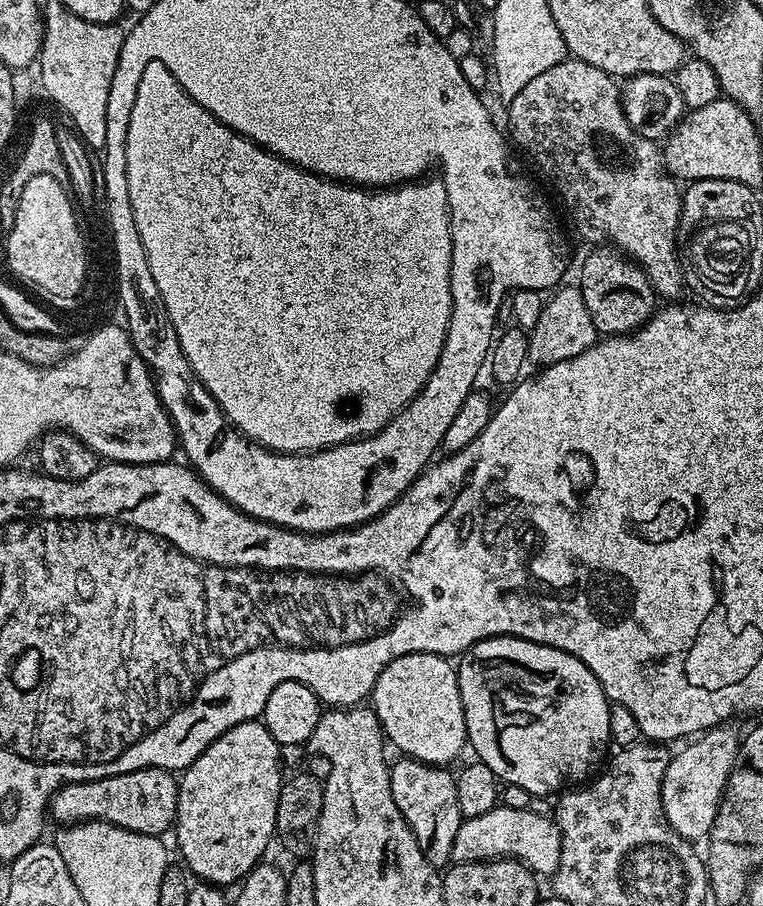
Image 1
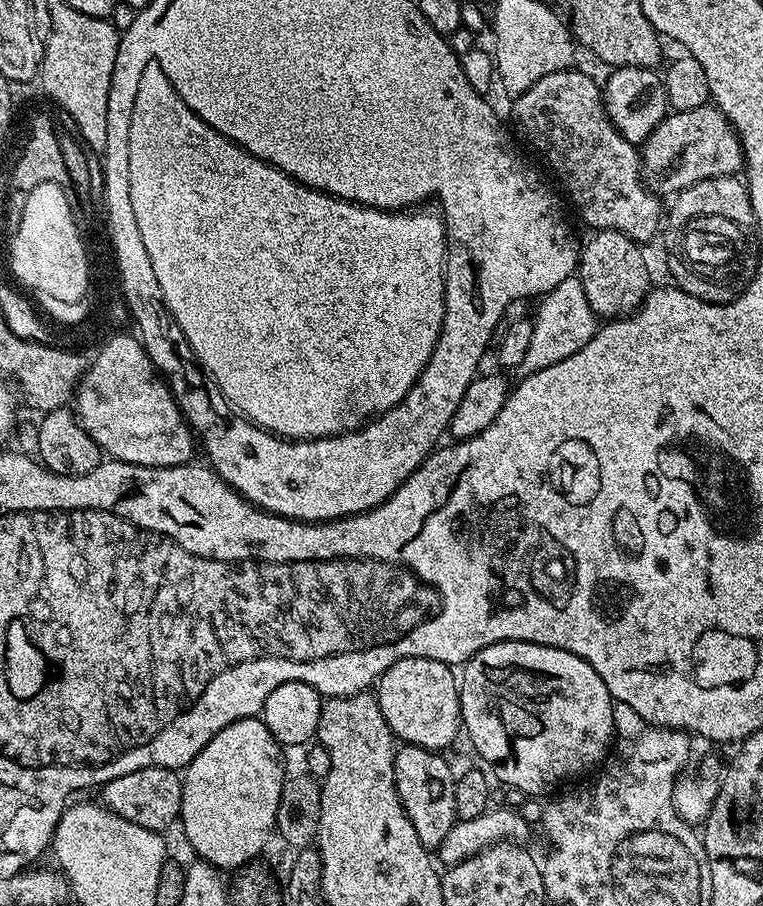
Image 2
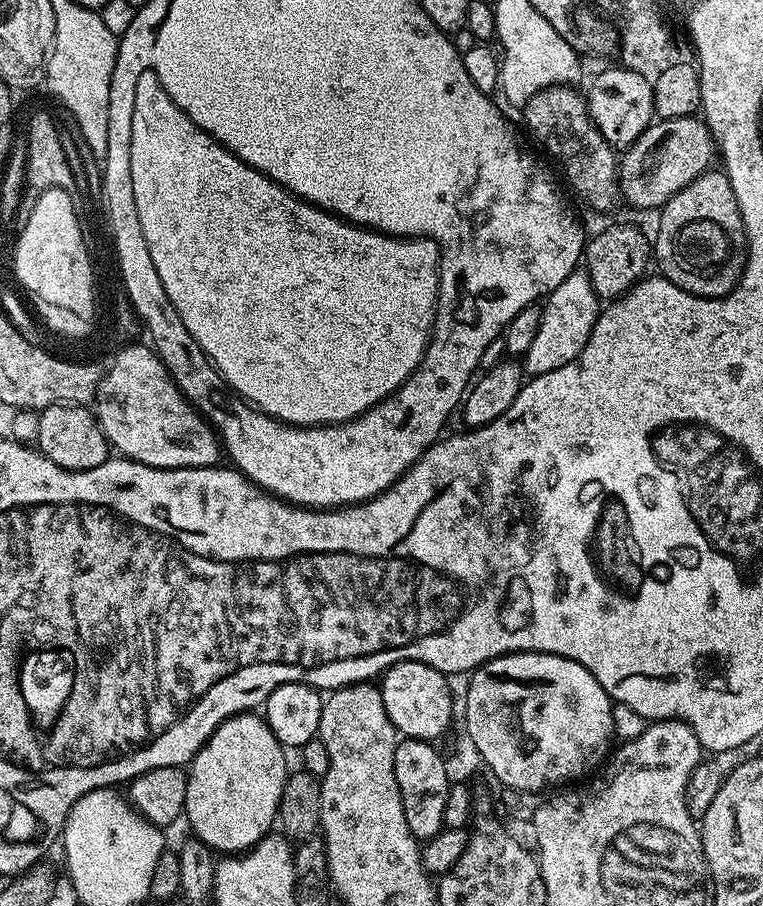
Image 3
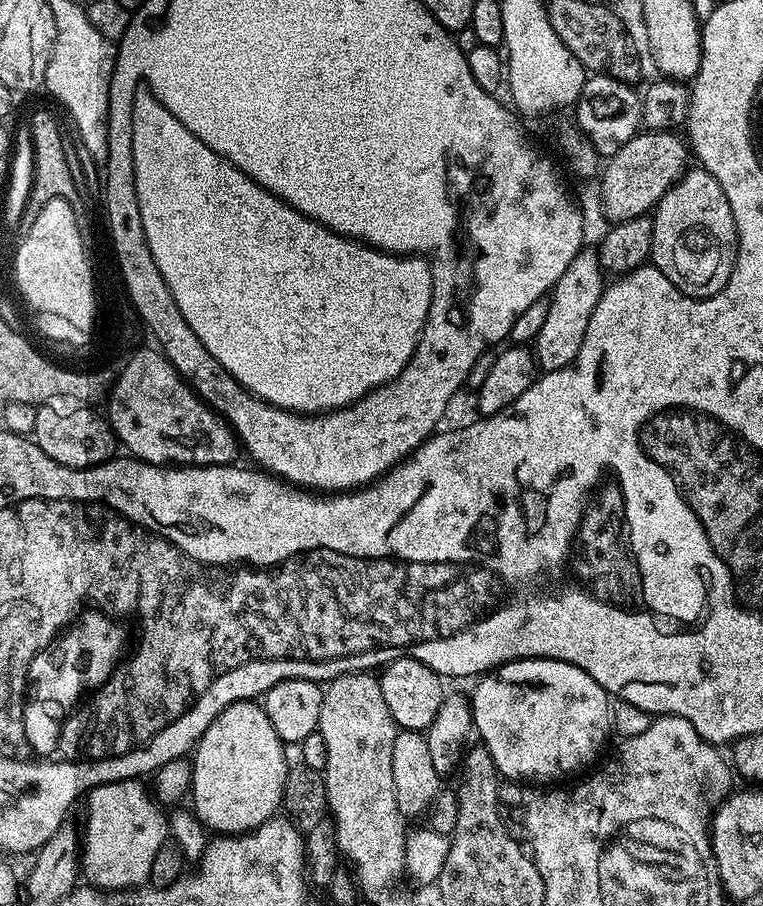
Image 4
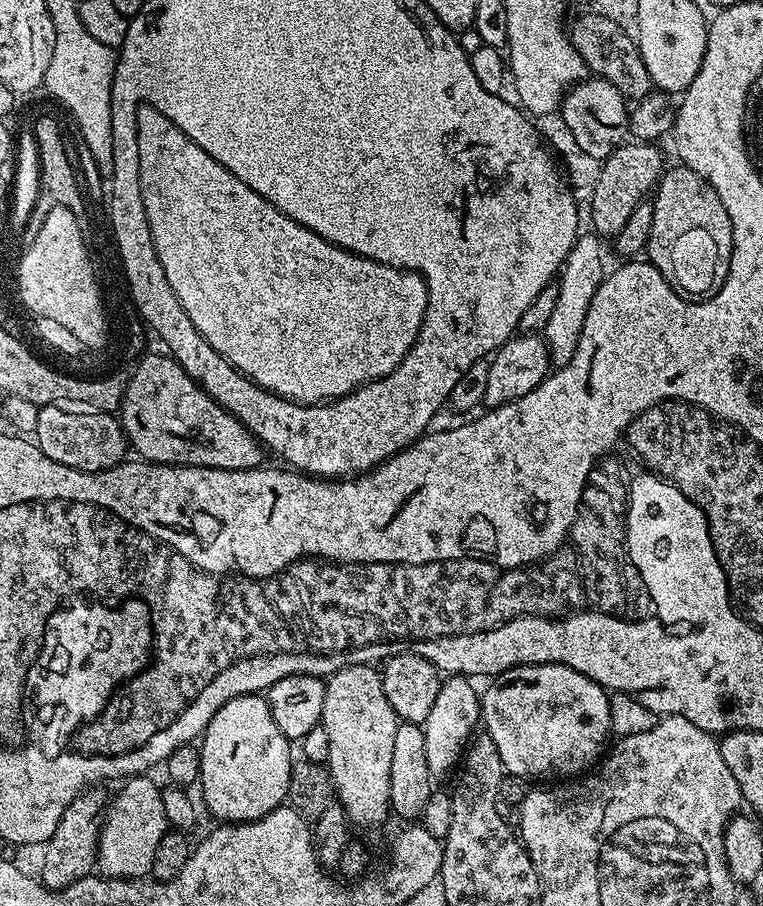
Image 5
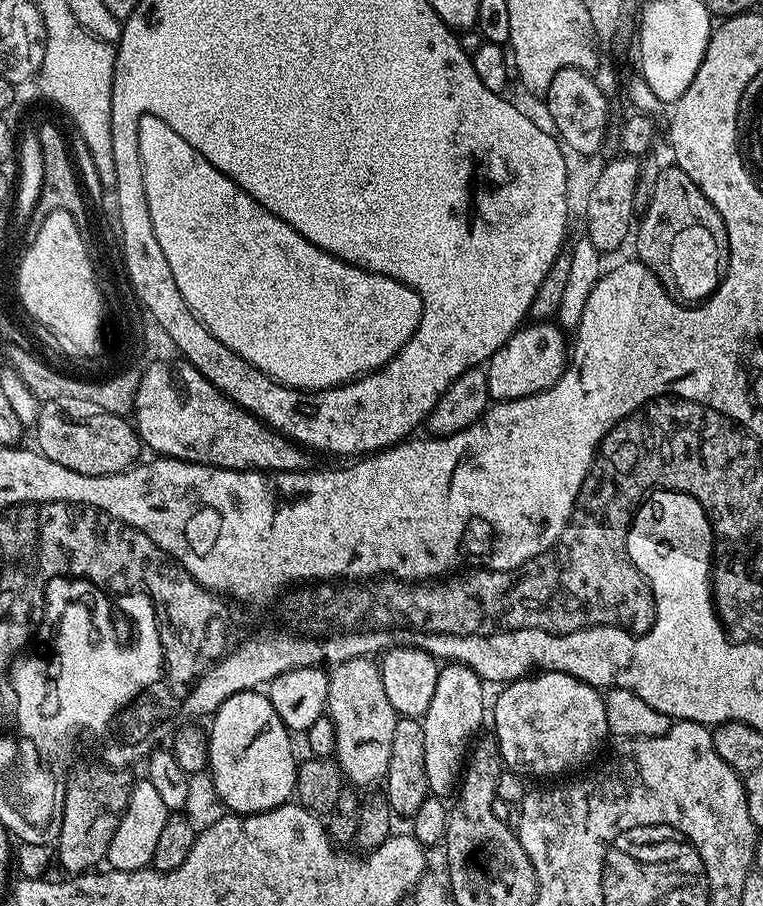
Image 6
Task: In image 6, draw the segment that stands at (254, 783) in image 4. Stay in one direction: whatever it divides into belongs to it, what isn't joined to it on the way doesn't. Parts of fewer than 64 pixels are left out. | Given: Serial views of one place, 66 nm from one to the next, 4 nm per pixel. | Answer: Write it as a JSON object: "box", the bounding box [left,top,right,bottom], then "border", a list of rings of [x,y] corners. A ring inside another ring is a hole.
{"box":[208,690,298,814],"border":[[[260,690],[235,692],[226,702],[222,702],[211,717],[208,738],[208,768],[210,769],[216,799],[232,814],[268,812],[280,804],[293,799],[296,790],[296,770],[298,756],[292,753],[292,740],[288,728],[278,718],[274,706],[267,695]]]}

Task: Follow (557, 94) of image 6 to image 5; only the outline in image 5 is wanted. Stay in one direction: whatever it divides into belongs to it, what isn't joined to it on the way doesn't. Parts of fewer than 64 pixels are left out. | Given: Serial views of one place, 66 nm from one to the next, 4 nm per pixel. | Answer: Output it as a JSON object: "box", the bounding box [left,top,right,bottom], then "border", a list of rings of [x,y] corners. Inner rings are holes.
{"box":[563,78,630,161],"border":[[[585,78],[572,85],[565,95],[563,112],[564,124],[568,127],[573,142],[585,152],[585,157],[600,161],[606,156],[605,149],[600,149],[600,144],[619,145],[630,128],[630,104],[625,94],[620,92],[618,86],[601,78]]]}

